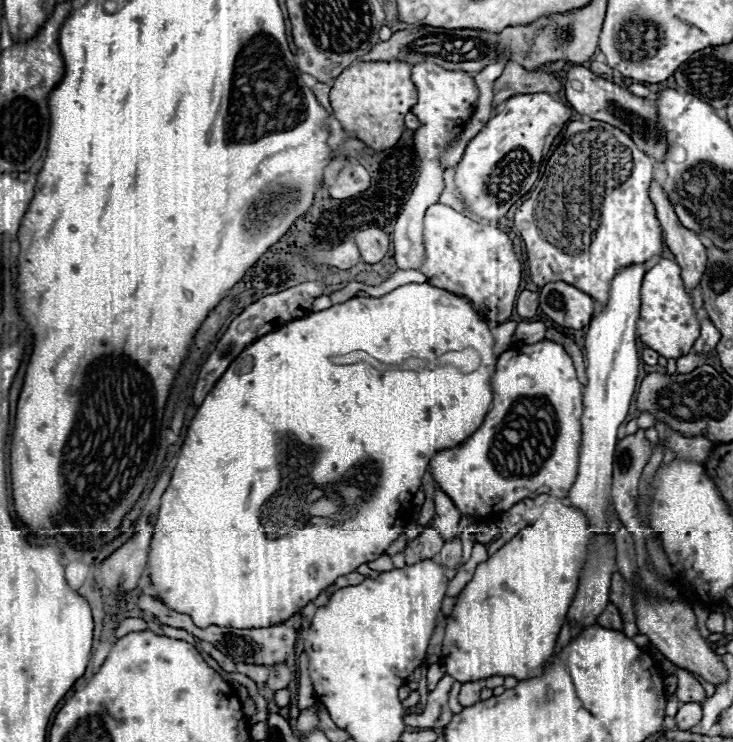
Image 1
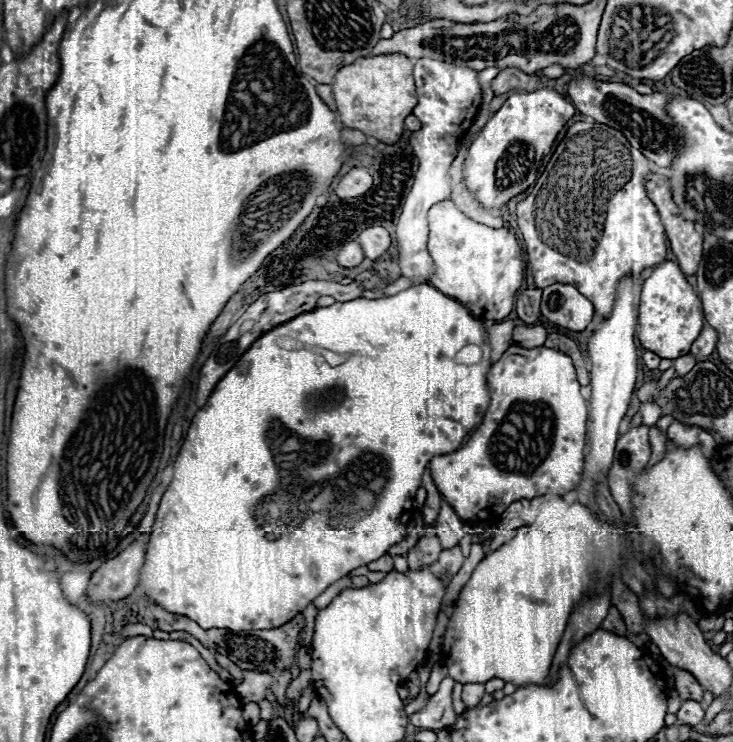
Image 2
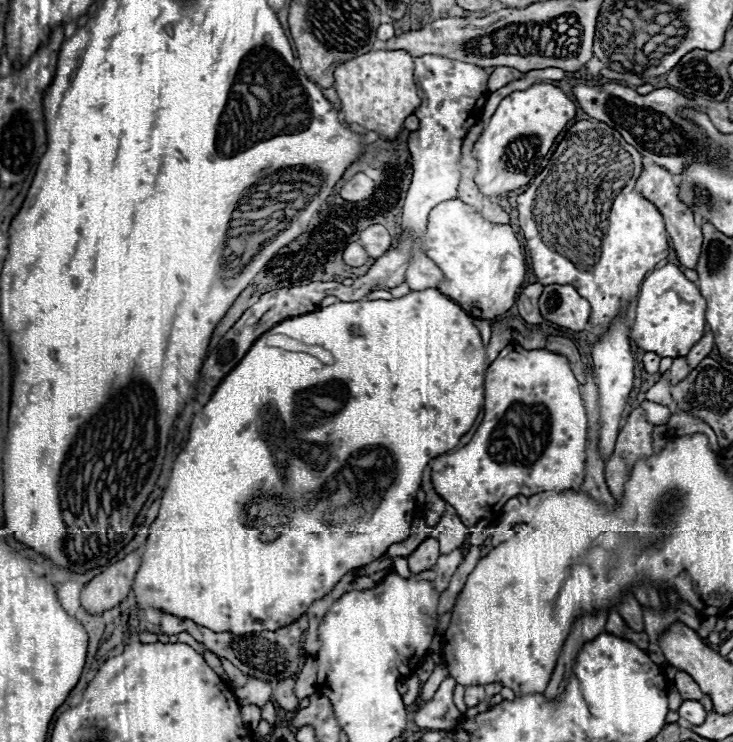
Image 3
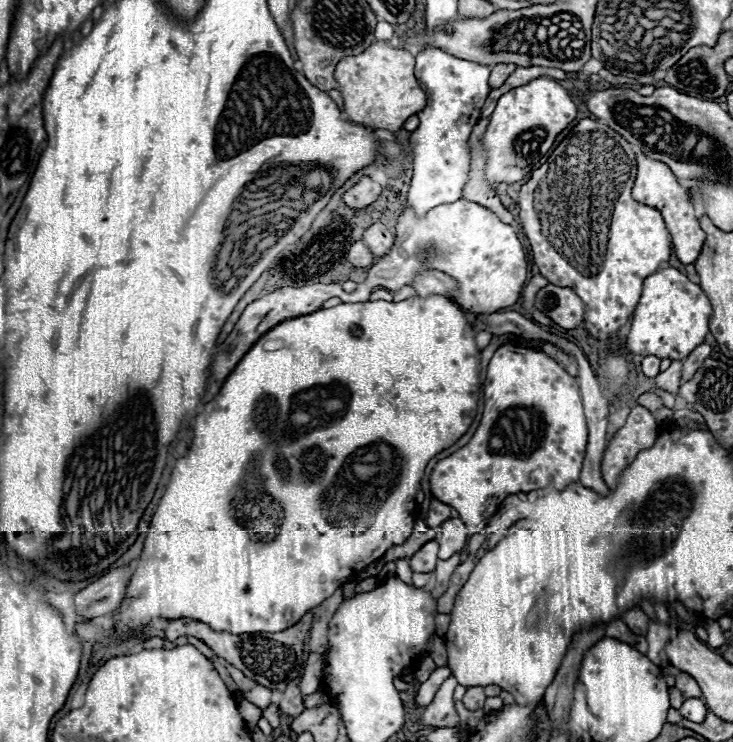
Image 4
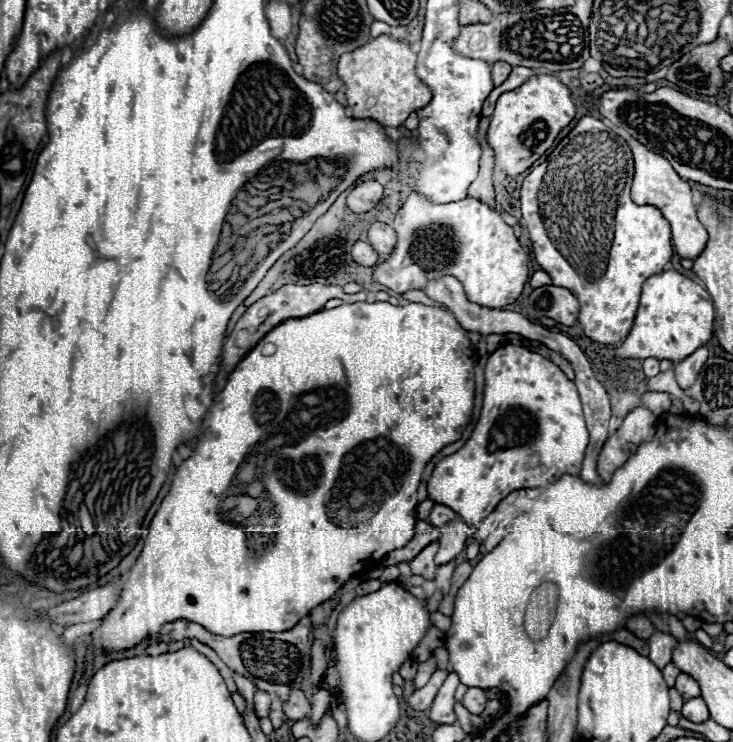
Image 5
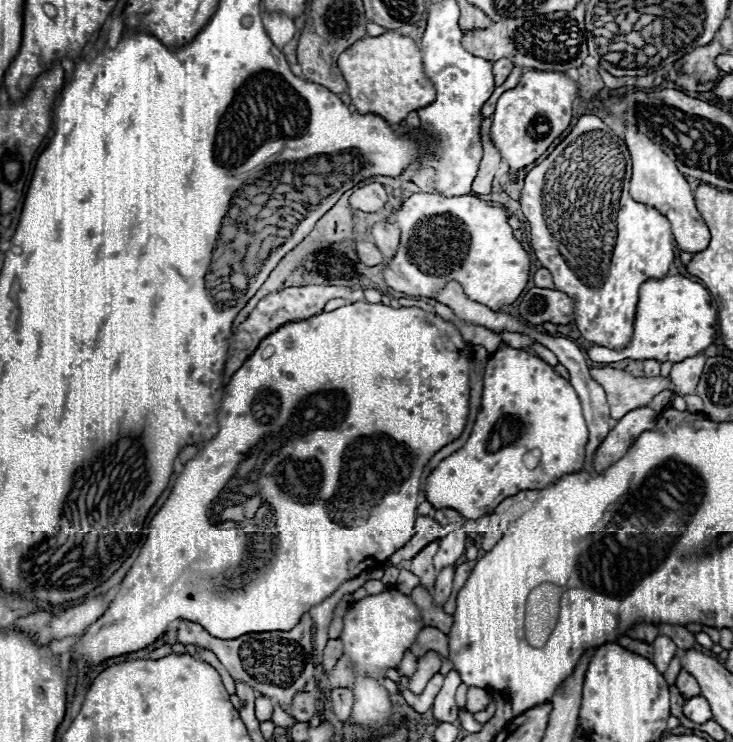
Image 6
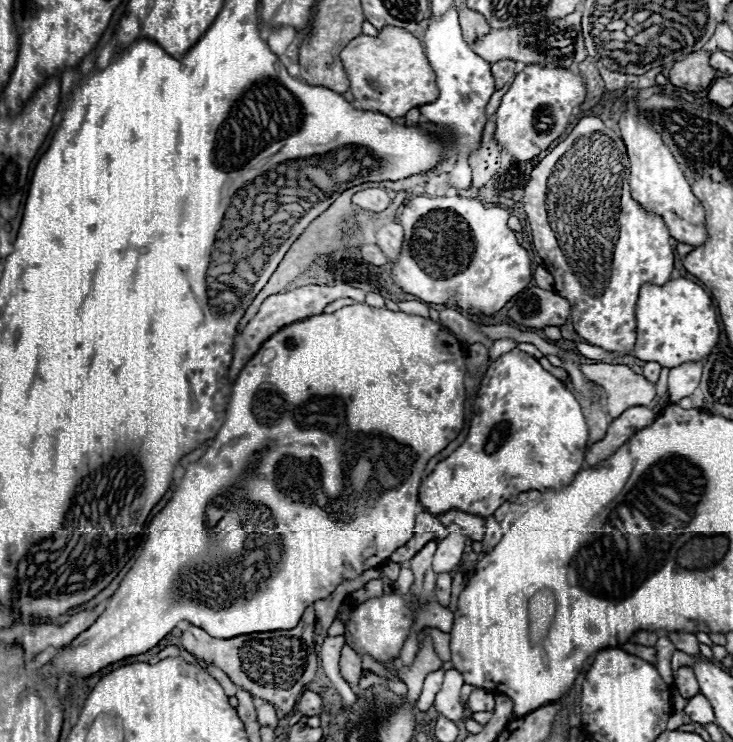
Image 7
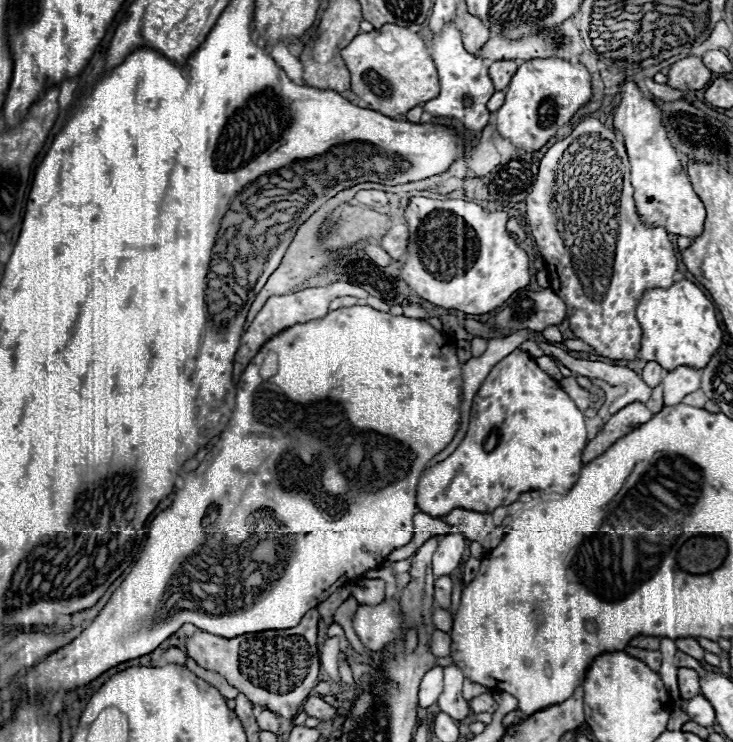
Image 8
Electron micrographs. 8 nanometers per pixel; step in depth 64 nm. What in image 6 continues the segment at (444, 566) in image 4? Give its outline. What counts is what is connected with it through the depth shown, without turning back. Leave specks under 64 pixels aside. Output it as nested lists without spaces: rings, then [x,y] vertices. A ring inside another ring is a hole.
[[[448,566],[448,568],[442,568],[438,572],[438,578],[436,578],[436,584],[434,584],[434,604],[442,606],[448,596],[450,596],[450,590],[452,590],[452,576],[454,576],[454,568]]]

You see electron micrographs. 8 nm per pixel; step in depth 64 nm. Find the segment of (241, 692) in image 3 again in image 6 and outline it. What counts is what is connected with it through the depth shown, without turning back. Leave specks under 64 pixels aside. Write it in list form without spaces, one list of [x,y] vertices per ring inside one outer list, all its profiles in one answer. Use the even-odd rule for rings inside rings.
[[[258,694],[258,698],[256,698],[256,718],[258,718],[260,722],[270,720],[270,716],[272,716],[272,704],[274,704],[274,702],[272,702],[270,698]]]

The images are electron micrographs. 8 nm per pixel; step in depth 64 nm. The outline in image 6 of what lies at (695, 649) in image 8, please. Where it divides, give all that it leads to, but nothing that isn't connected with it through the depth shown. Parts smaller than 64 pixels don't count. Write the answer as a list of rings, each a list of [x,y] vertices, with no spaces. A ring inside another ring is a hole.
[[[672,626],[672,630],[670,630],[670,634],[668,634],[674,642],[676,642],[676,646],[678,648],[684,648],[684,650],[688,650],[688,648],[694,648],[696,646],[696,640],[694,640],[694,634],[692,632],[688,632],[684,626]]]

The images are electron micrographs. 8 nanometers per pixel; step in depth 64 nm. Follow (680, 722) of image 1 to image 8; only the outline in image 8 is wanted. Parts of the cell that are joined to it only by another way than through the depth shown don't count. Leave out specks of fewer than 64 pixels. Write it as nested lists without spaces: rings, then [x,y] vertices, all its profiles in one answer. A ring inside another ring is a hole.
[[[702,694],[688,700],[686,714],[690,716],[692,722],[698,722],[702,726],[712,726],[714,724],[714,708],[710,706],[710,702]]]

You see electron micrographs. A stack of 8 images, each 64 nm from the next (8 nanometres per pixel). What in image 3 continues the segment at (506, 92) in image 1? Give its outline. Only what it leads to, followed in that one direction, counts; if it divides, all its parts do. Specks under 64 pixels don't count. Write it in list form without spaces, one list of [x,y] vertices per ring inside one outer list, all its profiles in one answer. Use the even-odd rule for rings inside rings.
[[[508,66],[496,68],[494,74],[492,74],[492,92],[500,90],[502,86],[506,86],[506,84],[510,84],[510,82],[514,82],[514,80],[520,80],[522,76],[524,76],[524,74],[518,72],[516,68],[508,68]]]

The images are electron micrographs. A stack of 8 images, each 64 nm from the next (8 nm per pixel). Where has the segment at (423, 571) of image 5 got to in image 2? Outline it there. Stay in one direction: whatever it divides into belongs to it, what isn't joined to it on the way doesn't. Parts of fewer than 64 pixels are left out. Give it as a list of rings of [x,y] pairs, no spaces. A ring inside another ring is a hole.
[[[424,534],[414,548],[408,550],[406,558],[408,558],[408,566],[410,568],[422,568],[422,566],[428,566],[432,562],[438,560],[442,552],[442,546],[440,546],[440,540],[434,536],[434,534]]]

